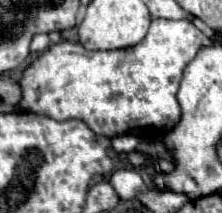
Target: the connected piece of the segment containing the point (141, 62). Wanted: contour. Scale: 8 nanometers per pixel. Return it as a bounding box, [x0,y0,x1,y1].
[16,19,206,137]

